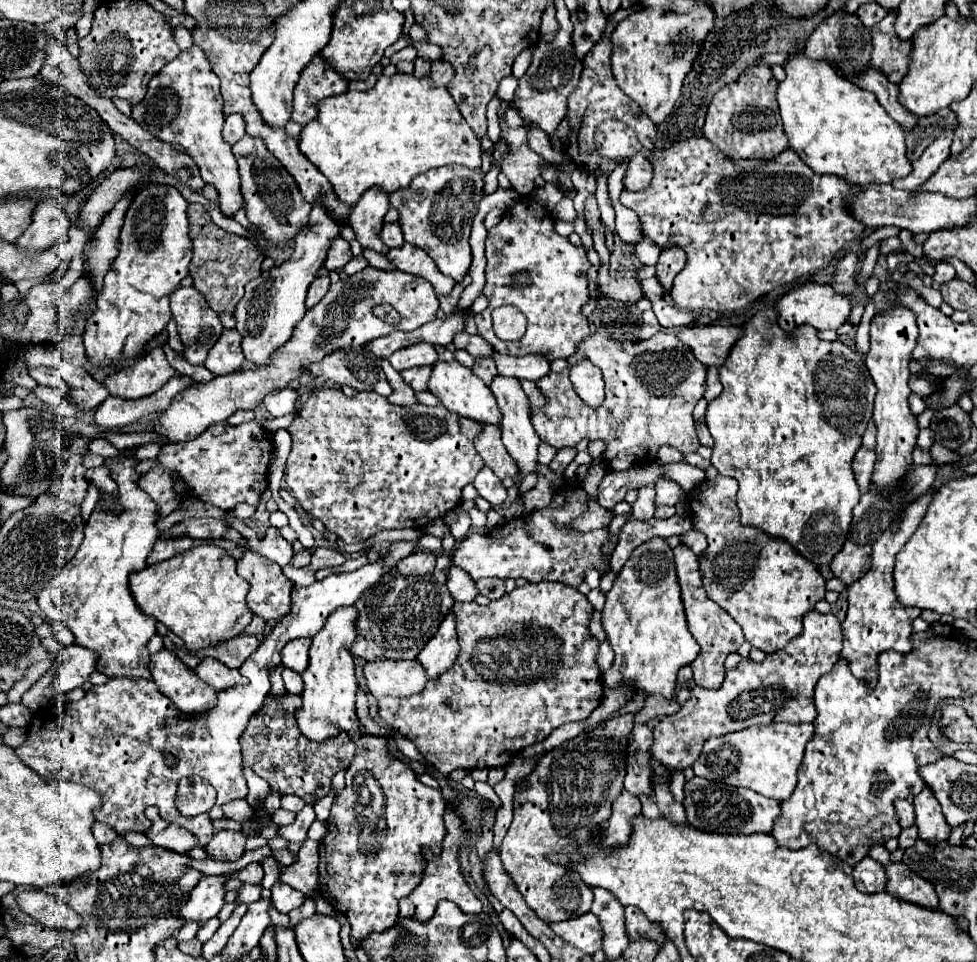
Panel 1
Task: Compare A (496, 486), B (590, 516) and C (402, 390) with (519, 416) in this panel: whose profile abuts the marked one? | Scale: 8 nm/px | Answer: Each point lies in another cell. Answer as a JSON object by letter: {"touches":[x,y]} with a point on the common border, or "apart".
{"A":"apart","B":"apart","C":"apart"}

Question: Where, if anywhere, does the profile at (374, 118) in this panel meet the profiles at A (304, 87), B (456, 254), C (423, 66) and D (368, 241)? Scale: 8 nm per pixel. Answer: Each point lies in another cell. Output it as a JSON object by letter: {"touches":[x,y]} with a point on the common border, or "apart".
{"A":{"touches":[320,101]},"B":{"touches":[429,170]},"C":{"touches":[419,78]},"D":{"touches":[370,188]}}

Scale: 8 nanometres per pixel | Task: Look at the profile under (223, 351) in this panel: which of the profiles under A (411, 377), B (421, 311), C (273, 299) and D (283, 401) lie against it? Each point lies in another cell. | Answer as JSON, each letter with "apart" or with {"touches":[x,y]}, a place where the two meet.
{"A":"apart","B":{"touches":[231,372]},"C":{"touches":[240,343]},"D":"apart"}

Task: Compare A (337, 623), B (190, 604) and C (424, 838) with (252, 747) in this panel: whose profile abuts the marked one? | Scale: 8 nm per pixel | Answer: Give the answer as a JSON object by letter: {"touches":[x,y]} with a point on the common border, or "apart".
{"A":{"touches":[309,738]},"B":"apart","C":{"touches":[355,750]}}

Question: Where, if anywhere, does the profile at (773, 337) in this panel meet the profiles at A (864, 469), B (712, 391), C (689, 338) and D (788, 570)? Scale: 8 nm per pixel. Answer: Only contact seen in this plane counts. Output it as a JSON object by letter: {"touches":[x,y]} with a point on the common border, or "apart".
{"A":{"touches":[853,470]},"B":{"touches":[721,386]},"C":{"touches":[732,347]},"D":{"touches":[759,528]}}

